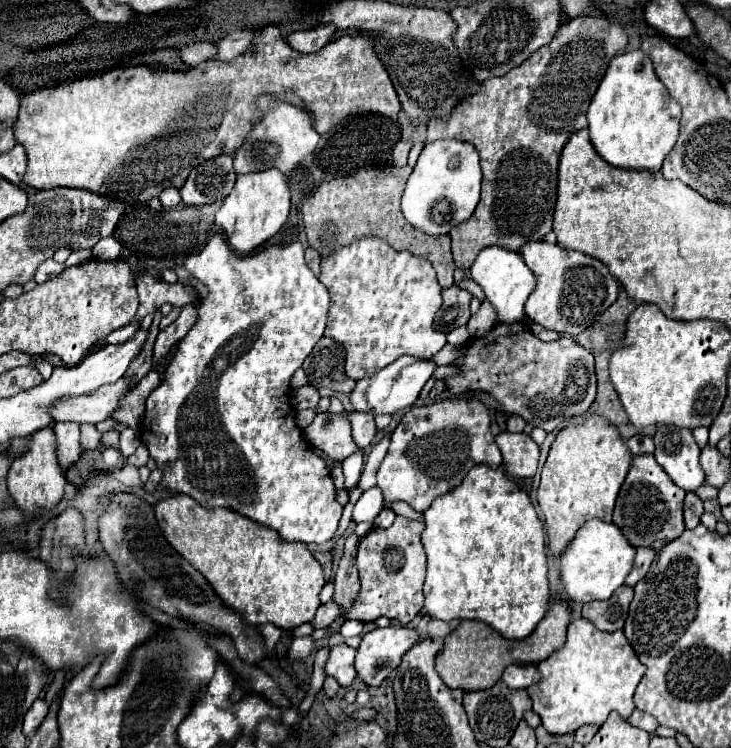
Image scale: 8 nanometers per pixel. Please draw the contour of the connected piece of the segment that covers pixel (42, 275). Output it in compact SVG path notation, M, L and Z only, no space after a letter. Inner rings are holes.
M48 259L48 261L44 261L44 263L38 265L38 269L34 273L34 279L36 279L36 283L44 283L44 279L52 279L60 271L64 271L64 265L56 263L54 259Z

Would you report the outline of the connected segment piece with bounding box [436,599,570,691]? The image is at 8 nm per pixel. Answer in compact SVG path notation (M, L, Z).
M552 599L546 617L538 623L532 635L518 641L506 641L498 631L488 627L482 621L462 621L450 635L444 639L444 649L436 655L436 671L450 689L460 691L478 691L490 689L500 681L508 665L532 665L550 657L566 639L566 627L570 623L568 601Z

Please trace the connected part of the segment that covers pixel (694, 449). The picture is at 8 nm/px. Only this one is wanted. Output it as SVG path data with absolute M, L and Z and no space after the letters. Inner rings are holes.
M662 425L654 435L656 461L668 477L684 491L694 491L704 483L700 465L701 449L690 429L676 425Z

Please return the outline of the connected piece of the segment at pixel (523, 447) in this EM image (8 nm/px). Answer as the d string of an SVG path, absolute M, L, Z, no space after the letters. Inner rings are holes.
M504 431L496 437L502 451L504 471L510 477L534 477L538 467L538 445L526 433Z

